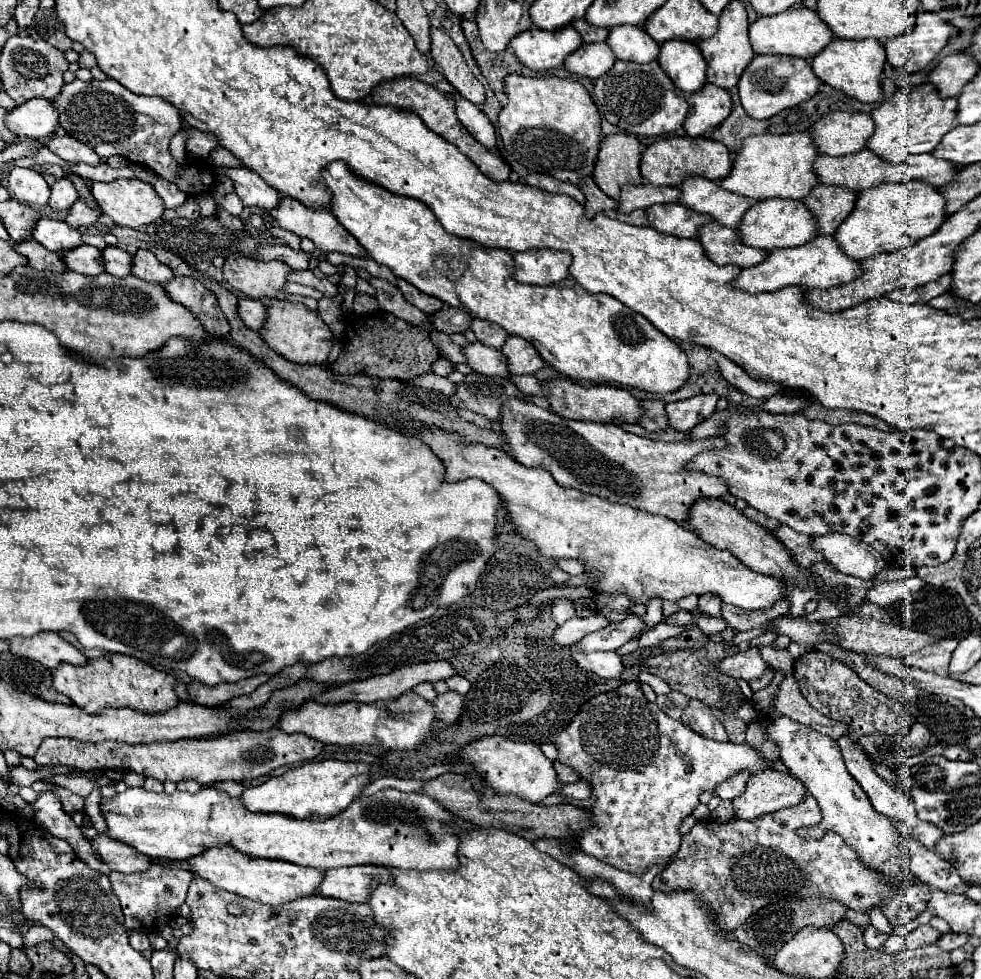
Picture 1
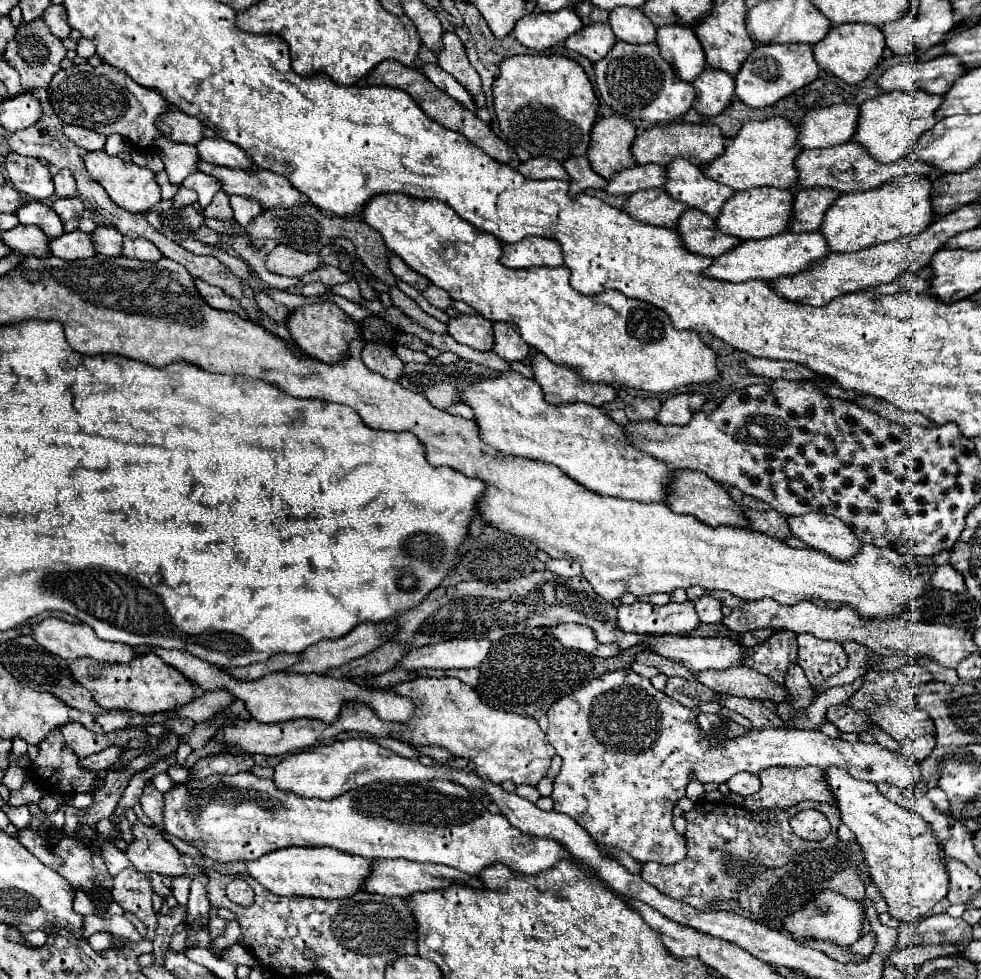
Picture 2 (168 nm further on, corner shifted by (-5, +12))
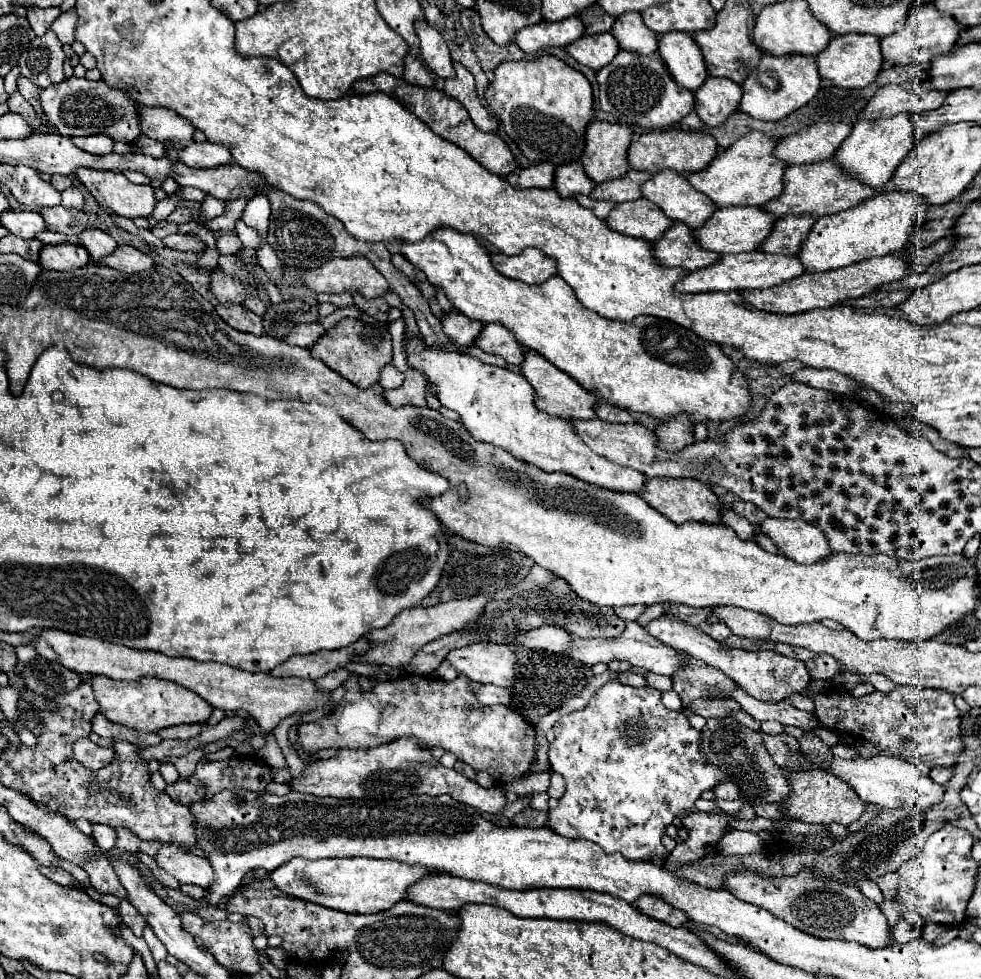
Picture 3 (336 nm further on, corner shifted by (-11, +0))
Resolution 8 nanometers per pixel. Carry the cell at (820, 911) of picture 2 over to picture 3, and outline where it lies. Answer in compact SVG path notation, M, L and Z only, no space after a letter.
M733 874L725 880L725 886L737 898L765 908L779 916L781 920L789 922L791 926L799 928L805 934L817 938L837 938L857 942L869 948L883 948L887 946L887 920L881 914L879 906L865 898L859 888L845 886L839 882L823 882L817 880L813 874L797 874L789 878L759 878L755 874Z

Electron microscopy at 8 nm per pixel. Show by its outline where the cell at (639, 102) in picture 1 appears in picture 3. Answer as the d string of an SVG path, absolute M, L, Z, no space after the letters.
M619 50L613 62L597 72L597 82L601 108L611 112L621 124L637 124L647 130L669 130L695 106L693 92L675 84L657 52L651 56L639 56Z

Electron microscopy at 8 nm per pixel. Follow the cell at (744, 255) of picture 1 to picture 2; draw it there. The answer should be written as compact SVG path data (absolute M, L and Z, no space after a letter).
M689 208L677 222L675 230L683 238L683 246L699 256L717 258L725 254L727 250L735 248L735 244L741 244L739 238L721 234L715 226L715 218Z

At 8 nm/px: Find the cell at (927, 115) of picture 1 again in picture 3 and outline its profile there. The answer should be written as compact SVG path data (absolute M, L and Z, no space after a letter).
M909 112L895 114L891 118L879 118L879 120L859 120L853 126L851 136L837 150L835 160L849 174L857 174L857 178L861 182L881 188L883 184L887 184L893 178L897 166L915 148L913 130L915 130L915 126L913 126L913 118Z

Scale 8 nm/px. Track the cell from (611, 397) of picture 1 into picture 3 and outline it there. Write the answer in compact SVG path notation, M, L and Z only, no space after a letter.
M527 352L525 354L525 362L521 364L521 370L523 370L523 376L533 384L535 392L537 392L537 398L535 398L535 406L541 410L541 412L547 412L551 416L557 416L557 418L579 418L579 420L591 420L595 418L595 400L599 400L599 396L595 396L593 390L587 390L587 388L581 388L581 384L577 384L577 380L573 380L569 374L561 372L559 368L555 368L549 360L545 360L541 354L537 352Z

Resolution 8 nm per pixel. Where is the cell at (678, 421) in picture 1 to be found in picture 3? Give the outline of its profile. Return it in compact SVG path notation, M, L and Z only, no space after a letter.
M679 414L667 422L661 422L657 426L655 434L659 436L659 446L665 450L671 450L671 452L677 452L677 450L685 448L687 444L695 442L693 424L687 414Z

